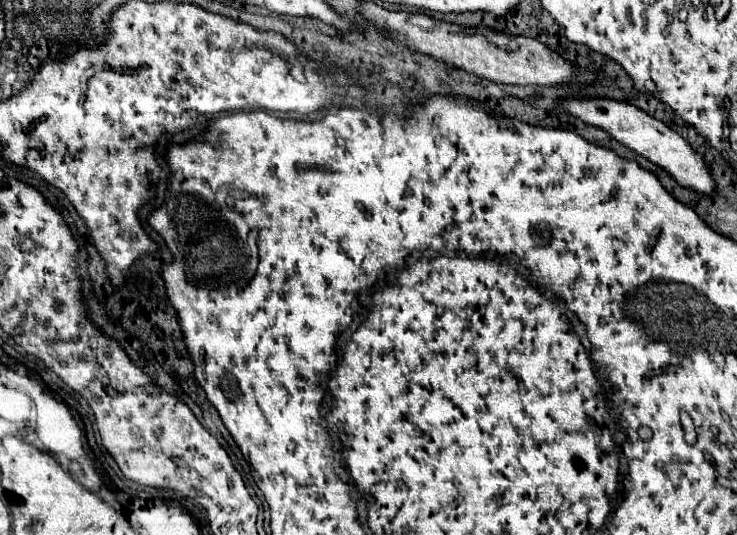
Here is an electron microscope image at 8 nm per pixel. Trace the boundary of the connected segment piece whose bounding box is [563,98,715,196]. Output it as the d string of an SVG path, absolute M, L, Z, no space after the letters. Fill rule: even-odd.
M583 98L583 100L563 100L563 110L577 116L585 124L591 124L591 126L597 126L597 128L609 132L621 144L629 146L637 154L645 156L653 164L667 170L683 188L689 188L689 190L695 190L695 192L701 192L707 196L711 196L715 192L715 180L711 178L711 170L709 170L707 162L703 160L703 156L699 152L695 152L683 136L673 132L661 120L639 110L637 106L627 104L627 102L607 100L607 98Z

